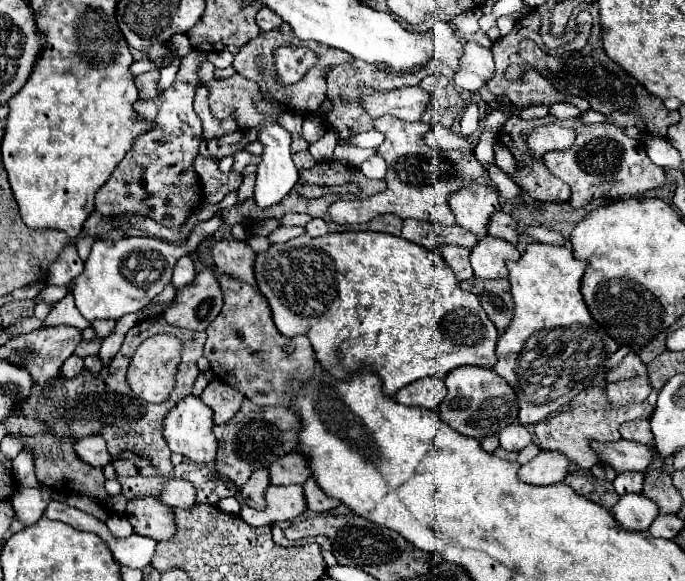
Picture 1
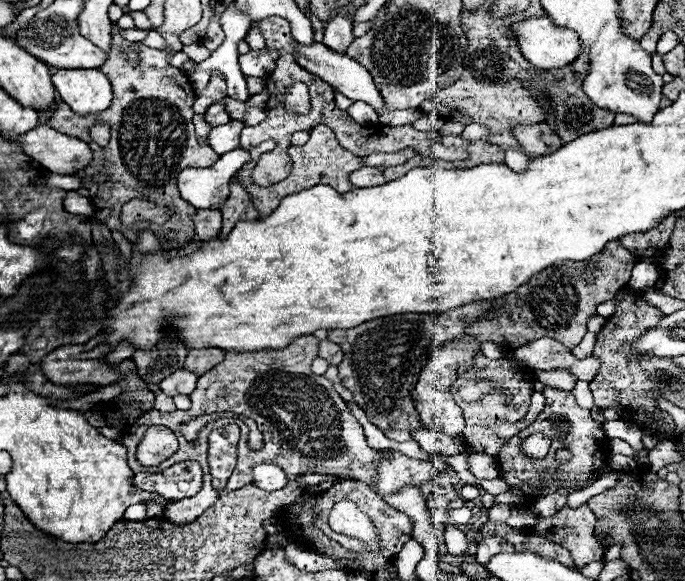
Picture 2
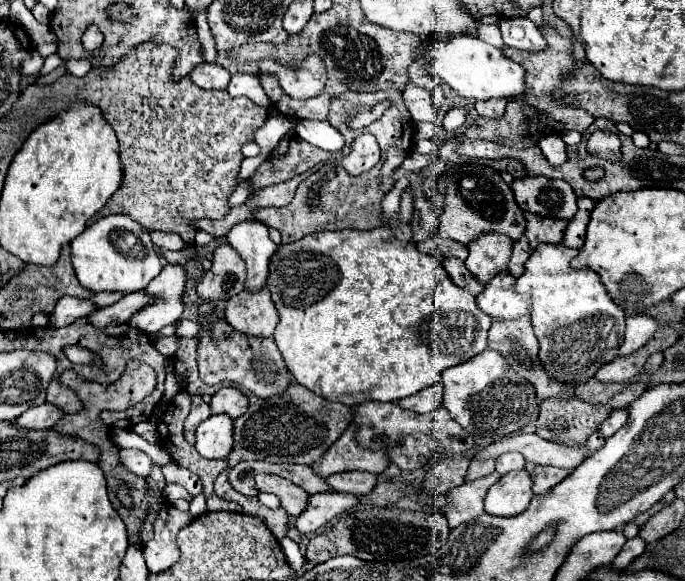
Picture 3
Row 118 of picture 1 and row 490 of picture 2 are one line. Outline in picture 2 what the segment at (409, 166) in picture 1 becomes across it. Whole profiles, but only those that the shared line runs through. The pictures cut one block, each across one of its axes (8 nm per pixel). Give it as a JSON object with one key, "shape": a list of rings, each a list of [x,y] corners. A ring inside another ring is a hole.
{"shape":[[[392,450],[386,460],[378,464],[378,480],[374,488],[380,494],[396,494],[404,486],[422,486],[432,482],[438,474],[448,470],[446,456],[432,454],[430,460],[418,460]]]}

